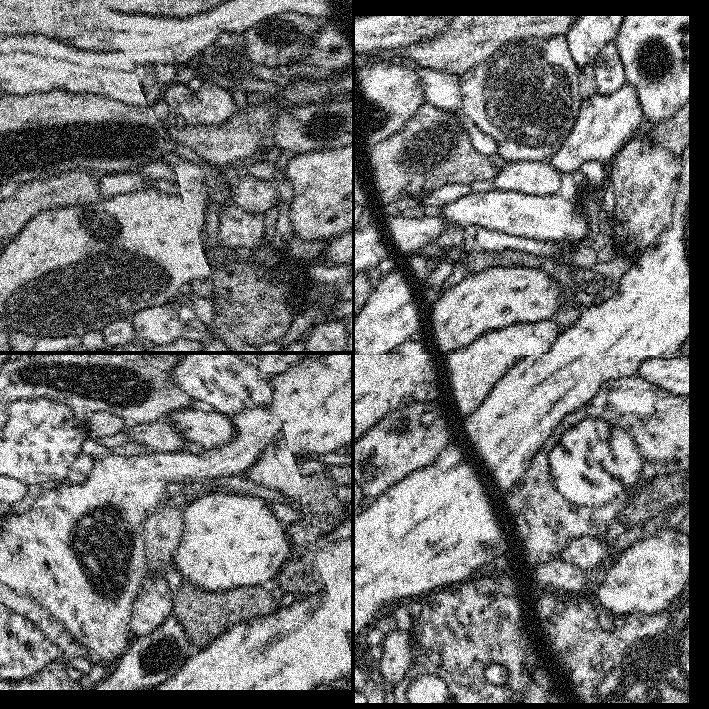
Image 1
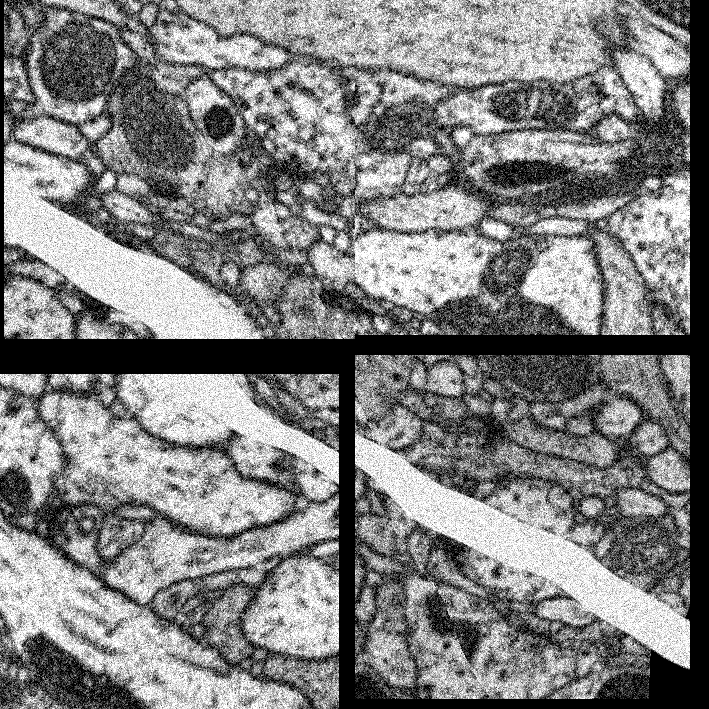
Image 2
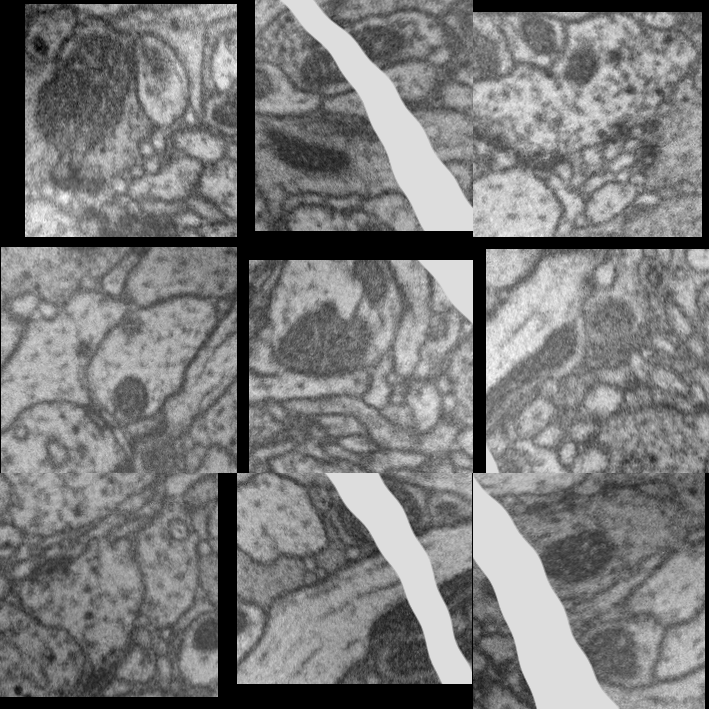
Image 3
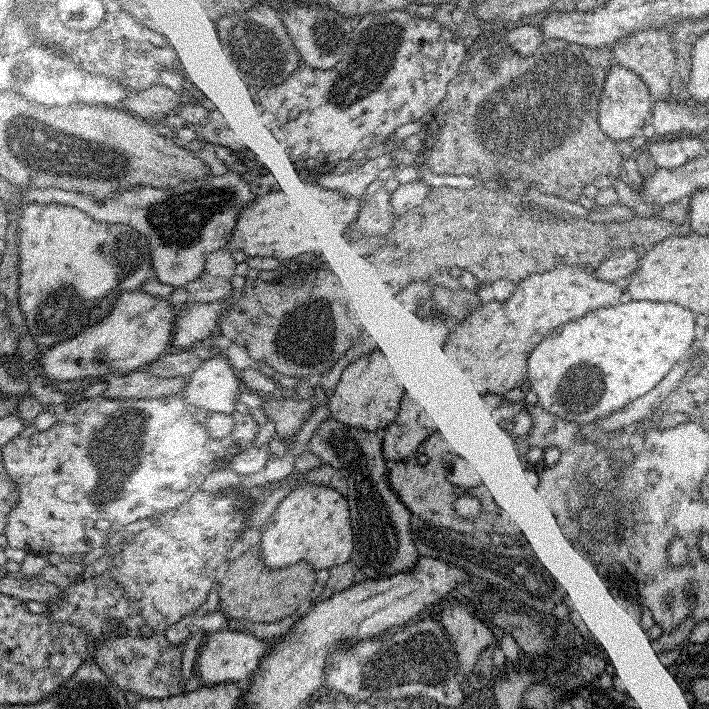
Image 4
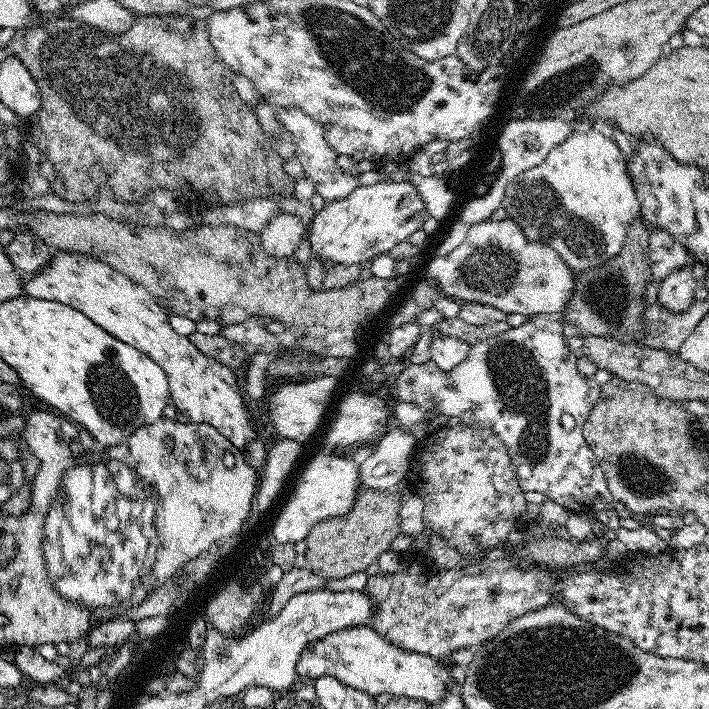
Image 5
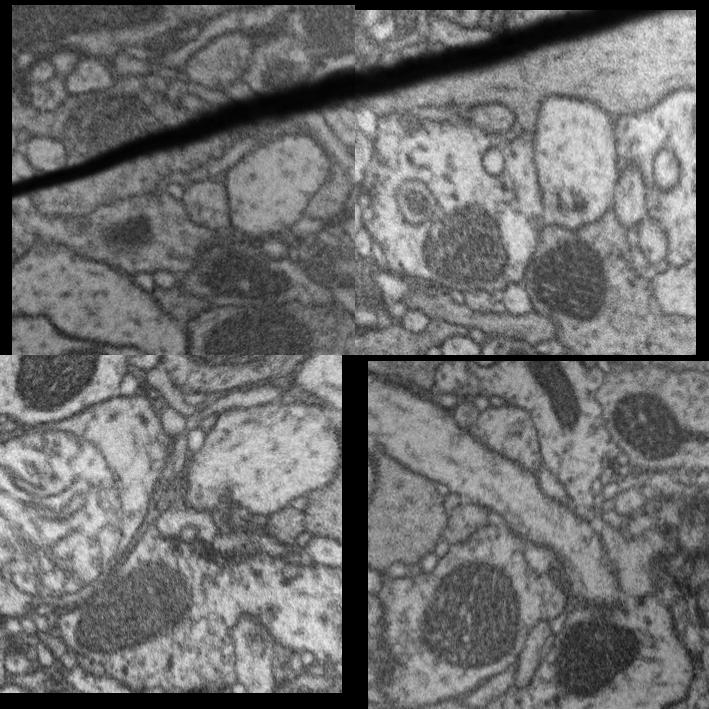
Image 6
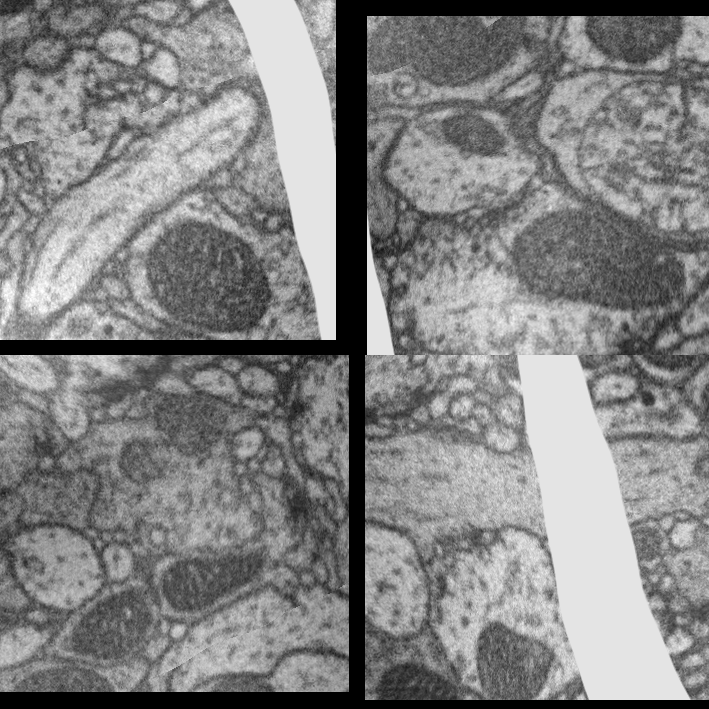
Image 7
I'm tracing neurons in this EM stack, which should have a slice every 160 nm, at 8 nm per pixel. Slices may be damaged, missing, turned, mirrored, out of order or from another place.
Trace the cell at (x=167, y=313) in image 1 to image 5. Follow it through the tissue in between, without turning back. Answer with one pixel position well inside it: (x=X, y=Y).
(x=446, y=351)

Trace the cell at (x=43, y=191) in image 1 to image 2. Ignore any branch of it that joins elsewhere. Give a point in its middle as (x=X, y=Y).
(x=626, y=359)

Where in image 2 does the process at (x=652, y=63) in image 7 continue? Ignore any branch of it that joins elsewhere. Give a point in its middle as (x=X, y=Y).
(x=12, y=457)

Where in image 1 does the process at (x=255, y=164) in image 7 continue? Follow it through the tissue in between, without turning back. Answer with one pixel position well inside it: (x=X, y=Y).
(x=205, y=617)

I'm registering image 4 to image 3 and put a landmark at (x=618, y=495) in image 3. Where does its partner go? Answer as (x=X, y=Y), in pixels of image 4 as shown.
(x=327, y=270)

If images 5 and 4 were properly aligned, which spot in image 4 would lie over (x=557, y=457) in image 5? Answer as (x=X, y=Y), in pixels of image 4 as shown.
(x=63, y=514)

